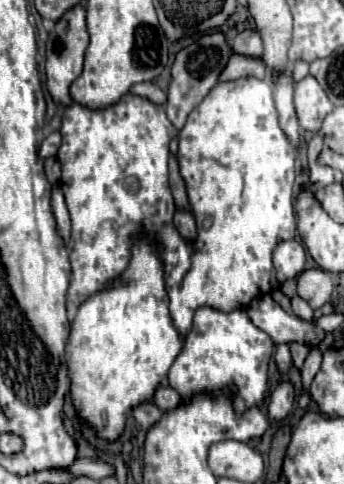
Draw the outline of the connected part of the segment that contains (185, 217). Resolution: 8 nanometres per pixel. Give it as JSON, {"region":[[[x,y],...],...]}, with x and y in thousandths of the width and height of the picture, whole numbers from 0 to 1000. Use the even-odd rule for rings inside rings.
{"region":[[[512,434],[506,442],[506,463],[517,471],[517,479],[541,492],[541,496],[564,496],[570,492],[570,459],[552,434]]]}

